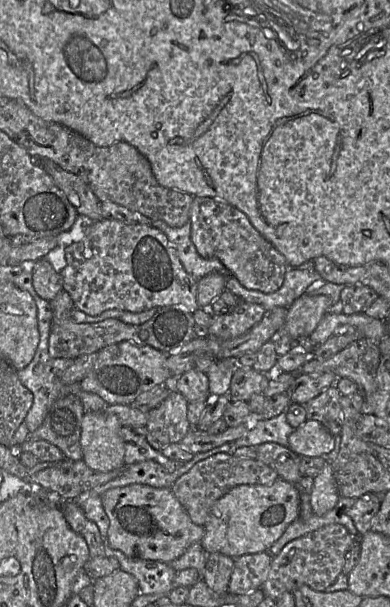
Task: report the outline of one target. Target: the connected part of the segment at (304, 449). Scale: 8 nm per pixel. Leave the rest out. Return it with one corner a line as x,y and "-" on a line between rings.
307,420
289,436
289,448
298,456
325,457
334,445
334,436
315,420

